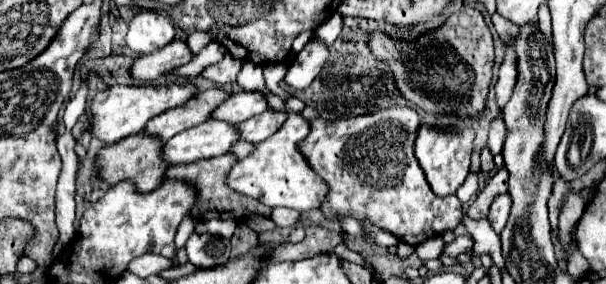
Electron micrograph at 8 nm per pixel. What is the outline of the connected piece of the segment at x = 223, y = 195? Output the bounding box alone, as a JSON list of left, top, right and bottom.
[166,153,272,223]

